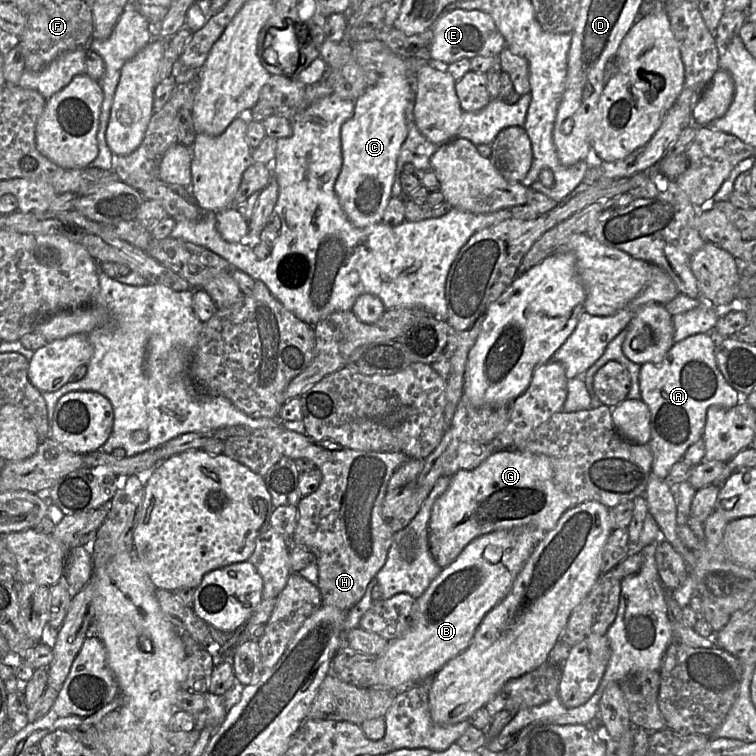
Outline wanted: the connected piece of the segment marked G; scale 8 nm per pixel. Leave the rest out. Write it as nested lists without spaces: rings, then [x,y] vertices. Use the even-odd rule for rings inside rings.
[[[517,449],[496,450],[475,468],[455,472],[448,488],[434,502],[428,526],[430,552],[443,568],[473,539],[496,530],[533,526],[545,534],[572,506],[569,495],[554,482],[547,456]]]

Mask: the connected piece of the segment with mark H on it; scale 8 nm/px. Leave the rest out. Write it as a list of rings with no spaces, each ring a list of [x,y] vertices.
[[[282,425],[252,429],[226,426],[177,436],[155,448],[158,463],[189,450],[200,450],[211,440],[230,437],[264,437],[272,440],[283,455],[296,460],[307,458],[322,473],[318,489],[297,504],[297,525],[291,543],[307,546],[318,565],[317,588],[322,604],[349,611],[365,594],[368,584],[385,564],[395,532],[382,515],[382,503],[393,472],[408,459],[400,451],[364,451],[343,447],[332,440],[315,440]]]

